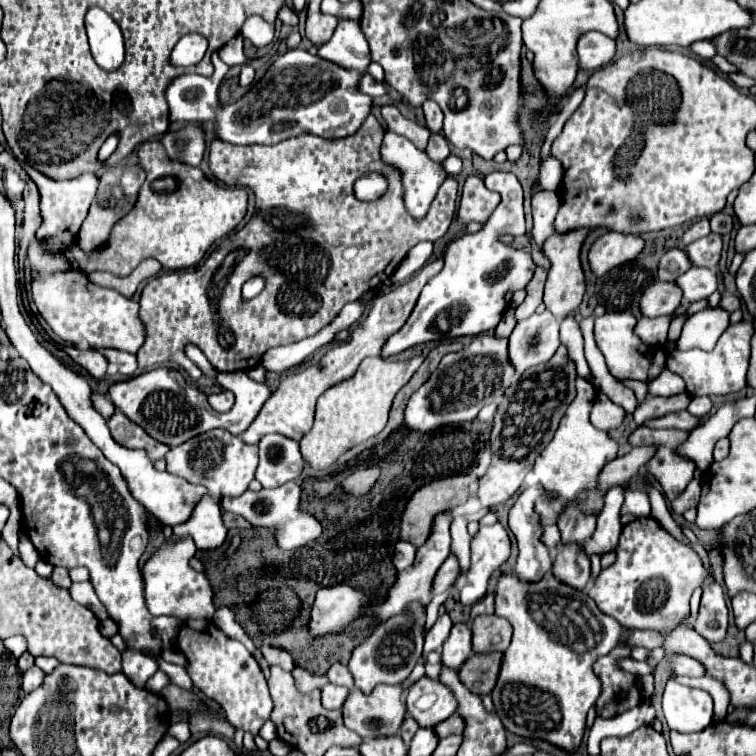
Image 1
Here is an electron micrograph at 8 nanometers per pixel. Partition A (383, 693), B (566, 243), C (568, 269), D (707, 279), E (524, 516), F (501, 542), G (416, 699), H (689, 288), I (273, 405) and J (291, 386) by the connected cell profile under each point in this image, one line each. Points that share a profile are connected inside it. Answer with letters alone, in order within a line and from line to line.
A
B C
D H
E
F
G
I J

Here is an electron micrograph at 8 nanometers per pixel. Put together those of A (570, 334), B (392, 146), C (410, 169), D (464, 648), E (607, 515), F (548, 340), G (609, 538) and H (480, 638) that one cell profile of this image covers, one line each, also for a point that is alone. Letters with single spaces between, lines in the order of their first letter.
A
B C
D
E G
F
H

